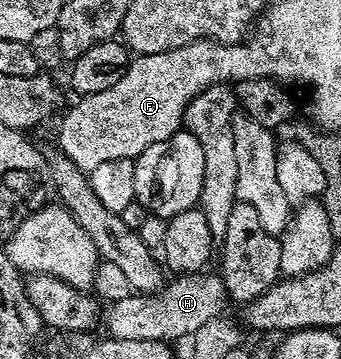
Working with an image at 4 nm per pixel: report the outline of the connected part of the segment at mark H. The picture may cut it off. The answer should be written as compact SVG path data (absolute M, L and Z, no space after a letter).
M206 274L179 275L171 278L171 283L169 280L156 295L132 293L128 297L124 297L124 301L110 303L107 306L107 311L106 308L104 311L104 323L106 319L105 334L111 339L123 339L124 341L146 341L148 339L175 341L174 339L182 339L185 335L186 338L193 336L194 331L200 329L200 325L204 325L204 321L212 321L212 317L222 315L225 312L226 303L228 304L226 285L221 274Z

